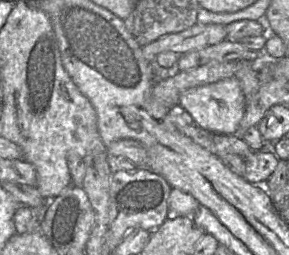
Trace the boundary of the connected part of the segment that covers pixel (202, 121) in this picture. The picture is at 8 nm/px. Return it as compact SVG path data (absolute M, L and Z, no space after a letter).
M233 76L187 90L181 95L179 105L202 128L218 134L233 135L237 132L244 116L246 97L239 80Z

